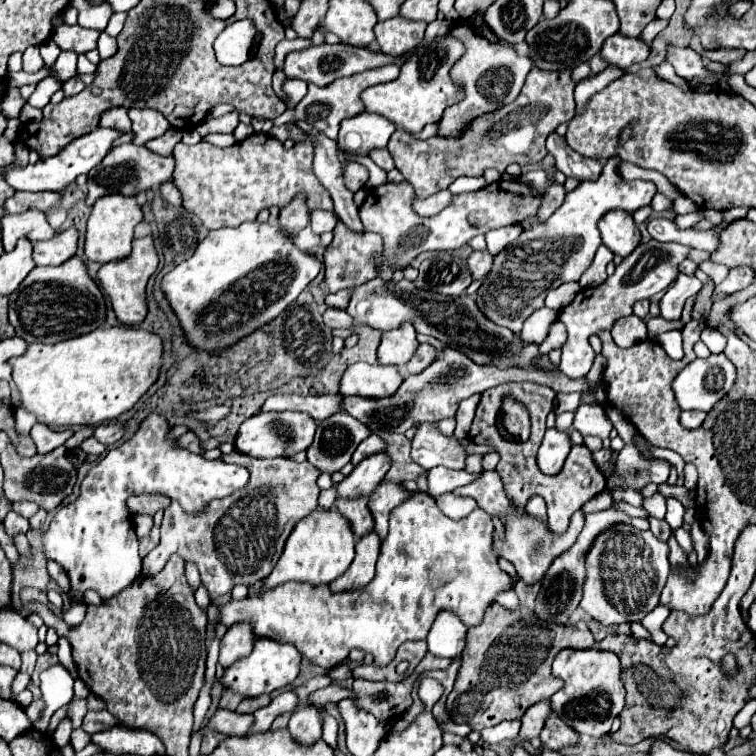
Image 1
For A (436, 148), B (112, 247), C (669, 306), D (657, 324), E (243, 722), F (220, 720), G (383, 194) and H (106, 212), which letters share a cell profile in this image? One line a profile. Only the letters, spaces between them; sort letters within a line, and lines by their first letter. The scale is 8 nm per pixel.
A
B H
C
D
E F
G

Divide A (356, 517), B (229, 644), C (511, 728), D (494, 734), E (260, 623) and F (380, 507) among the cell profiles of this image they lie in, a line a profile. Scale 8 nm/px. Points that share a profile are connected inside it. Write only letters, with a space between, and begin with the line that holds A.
A
B
C D
E
F

